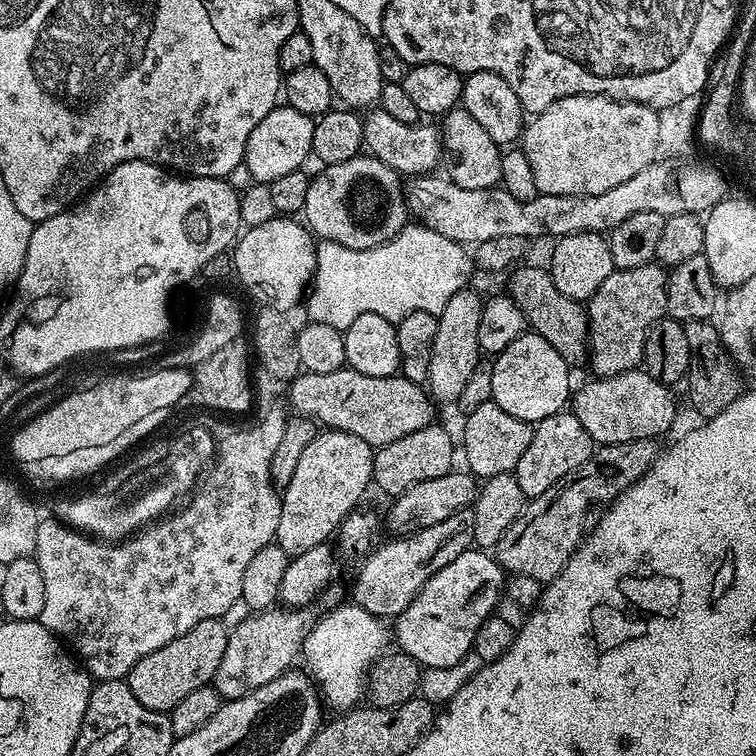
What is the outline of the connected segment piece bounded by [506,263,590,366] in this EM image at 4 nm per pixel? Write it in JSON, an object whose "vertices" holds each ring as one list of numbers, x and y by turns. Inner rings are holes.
{"vertices":[[525,263,523,266,517,266,511,269,510,275,507,277,508,288,507,295,512,297,514,302,518,302,518,306,524,312,524,317,528,319,528,328,533,332,537,332,542,338,546,338,546,342,550,342,550,346,554,346,554,350,558,350,558,354,562,354,562,358,570,366,576,366,589,359,588,350,588,309,581,301,574,298,566,298,566,294,558,291,558,286,554,286,551,274,548,273,547,267,540,266,535,268,534,265]]}

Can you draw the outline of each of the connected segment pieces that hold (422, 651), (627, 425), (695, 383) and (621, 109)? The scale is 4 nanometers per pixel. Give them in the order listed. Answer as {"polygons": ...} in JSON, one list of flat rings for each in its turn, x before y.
{"polygons":[[[469,550,458,554,450,566,438,570,426,582,426,586,406,606,406,610,400,616,395,617,396,632,394,628,394,640,398,643,399,651,414,658,424,668,441,668,442,666,455,666,462,662,466,654,473,651,478,630,486,622,486,618,496,611,496,604,504,592,506,573,496,561,495,555,484,550]],[[632,368,622,374,591,379,580,389,575,389,570,400,570,410,578,418,578,422,586,426,586,434,590,434,597,445,656,440,676,420,673,389,658,382,646,370]],[[687,320,683,325,686,330,686,342,689,343,691,352,691,366,688,367,686,377,690,402,701,415,701,419,716,417,744,391,743,375,732,363,731,356,720,342,720,330,713,321]],[[567,96,550,106,546,110,535,113,527,121,522,133,522,147,526,158,530,158,530,166,534,169,534,182,538,182,538,190,541,194,574,194,575,196,589,196,590,194,606,194,613,186,627,182,638,174,645,166,653,163,658,156,658,111,648,107,647,104,629,104,622,100,609,100,606,96]]]}

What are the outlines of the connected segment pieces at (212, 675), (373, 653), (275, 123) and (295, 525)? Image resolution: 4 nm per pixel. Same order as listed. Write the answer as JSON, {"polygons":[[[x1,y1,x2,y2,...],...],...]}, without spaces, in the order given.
{"polygons":[[[223,619,198,622,198,626,194,626,194,630,174,638,174,642,166,642,166,646,162,646,162,650,154,650,154,654,146,654,146,658,142,658,142,662,135,664,126,677,128,689,132,691,134,698,138,698,138,702,142,702,142,706,146,706,146,710,168,714,171,713,174,706,178,706,178,702,182,702,182,698,186,698,186,694,207,684,212,684,216,679,218,662,222,662,222,654,226,654,226,642,230,628,227,623,225,625,224,623]],[[354,602,341,603,317,619,304,643,302,660,308,663,306,671,327,707,329,704,343,714,365,699,368,674,373,664,385,655,388,640,390,644,390,632,384,629,384,624,381,617,371,616]],[[277,106,254,126,250,139,246,142,243,167,248,168,253,181,268,185,274,178,282,178,290,174,290,170,298,170,307,165,312,156,312,143,314,142,314,126,316,120,300,111,287,106]],[[331,430,321,431,302,450,302,458,298,458,298,466,294,466,294,474,290,478,290,486,282,490,282,514,278,518,278,530,274,543,278,545,290,558,311,550,331,541,332,535,337,535,338,529,343,525,344,520,351,512,357,511,360,499,364,496,368,484,373,483,372,479,372,458,374,450,362,438,345,432,334,432]]]}

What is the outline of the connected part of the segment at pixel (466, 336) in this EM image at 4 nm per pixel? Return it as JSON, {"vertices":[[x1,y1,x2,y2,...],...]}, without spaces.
{"vertices":[[467,286,454,294,450,298,450,302,446,302,446,310,442,310,438,317,438,334,434,334,434,354,430,354,430,374,426,388,433,401,439,402,441,405,443,405,442,403,455,405,459,401,466,382,470,380,470,374,473,374,475,366,482,357,478,342,478,322,482,319,484,300,482,296,471,290,472,288]]}

